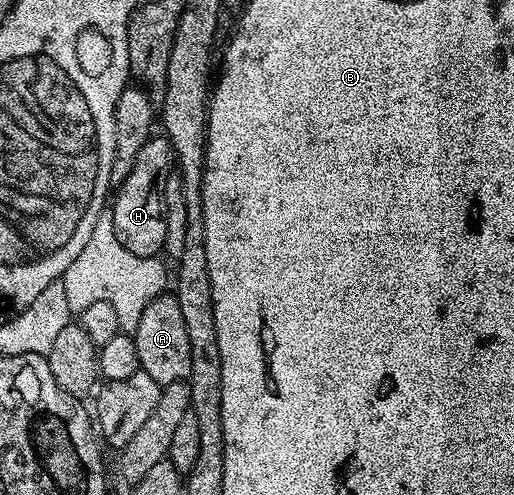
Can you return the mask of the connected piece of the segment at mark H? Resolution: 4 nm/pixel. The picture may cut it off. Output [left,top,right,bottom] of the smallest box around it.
[110,133,174,257]

